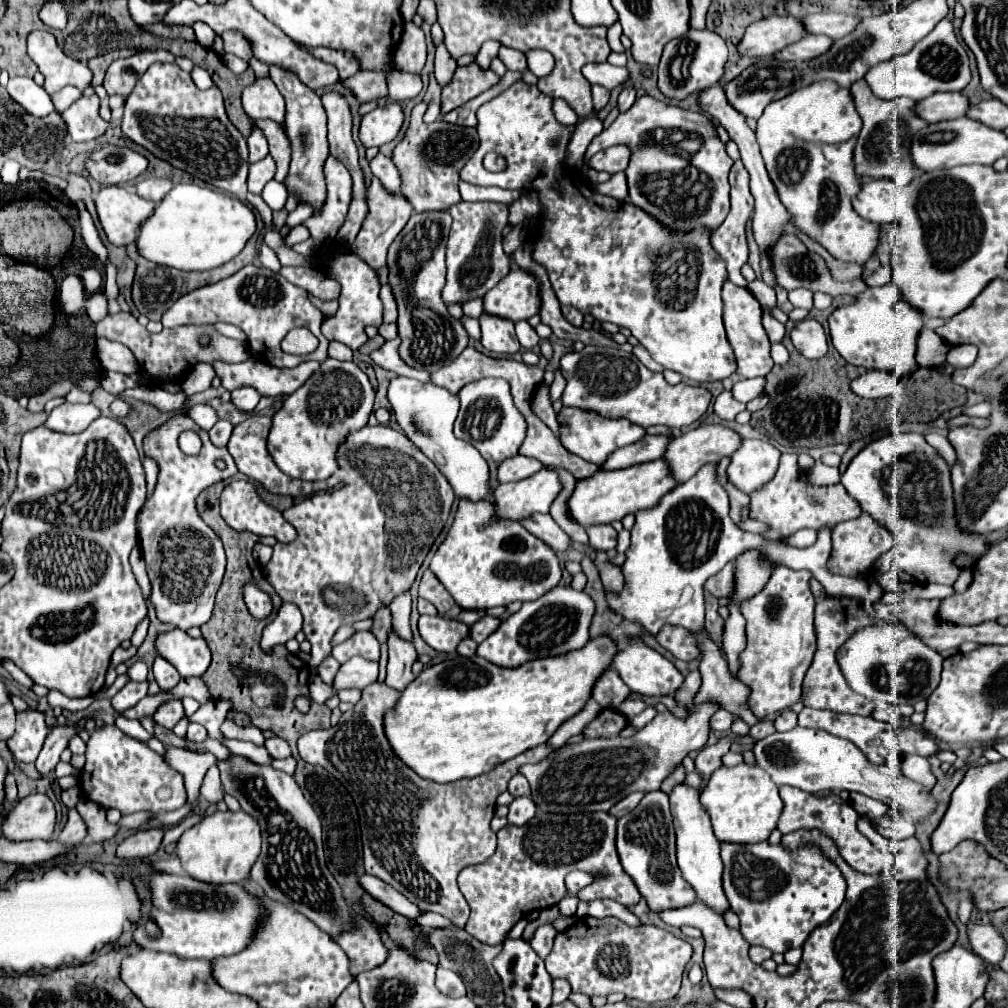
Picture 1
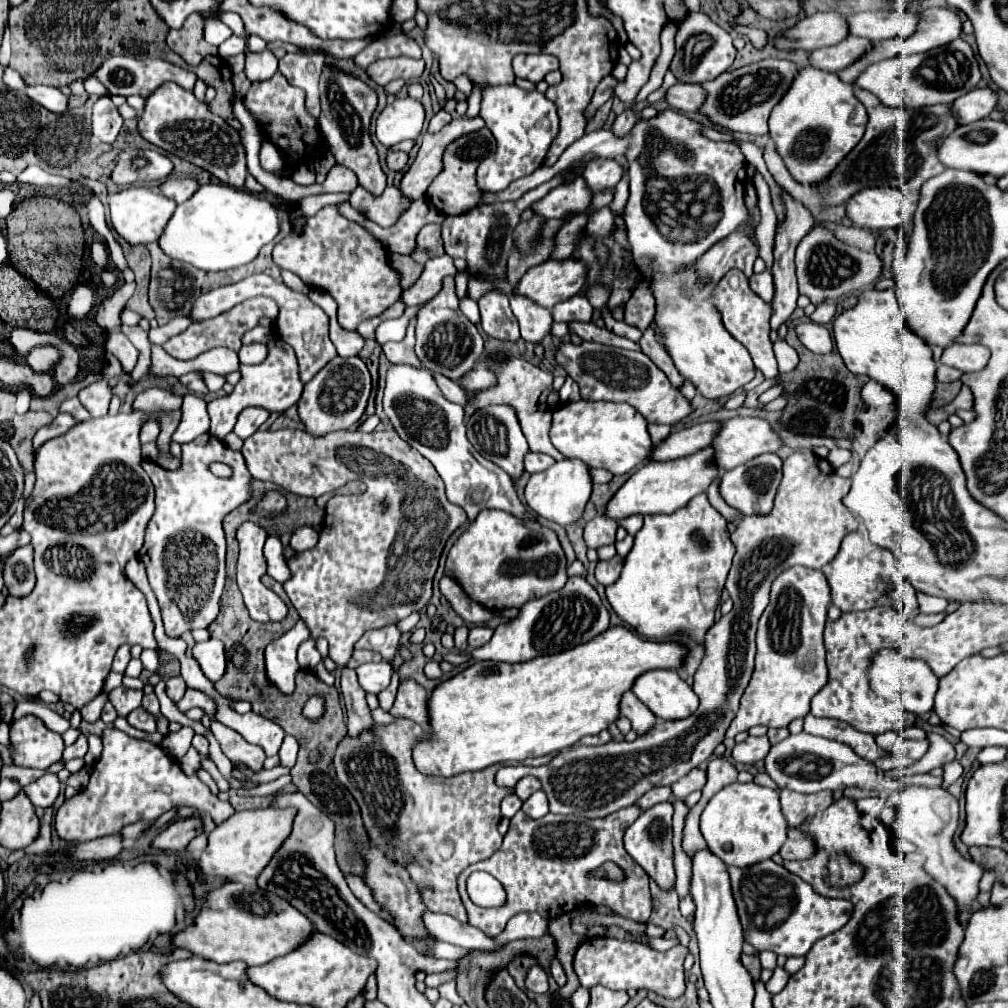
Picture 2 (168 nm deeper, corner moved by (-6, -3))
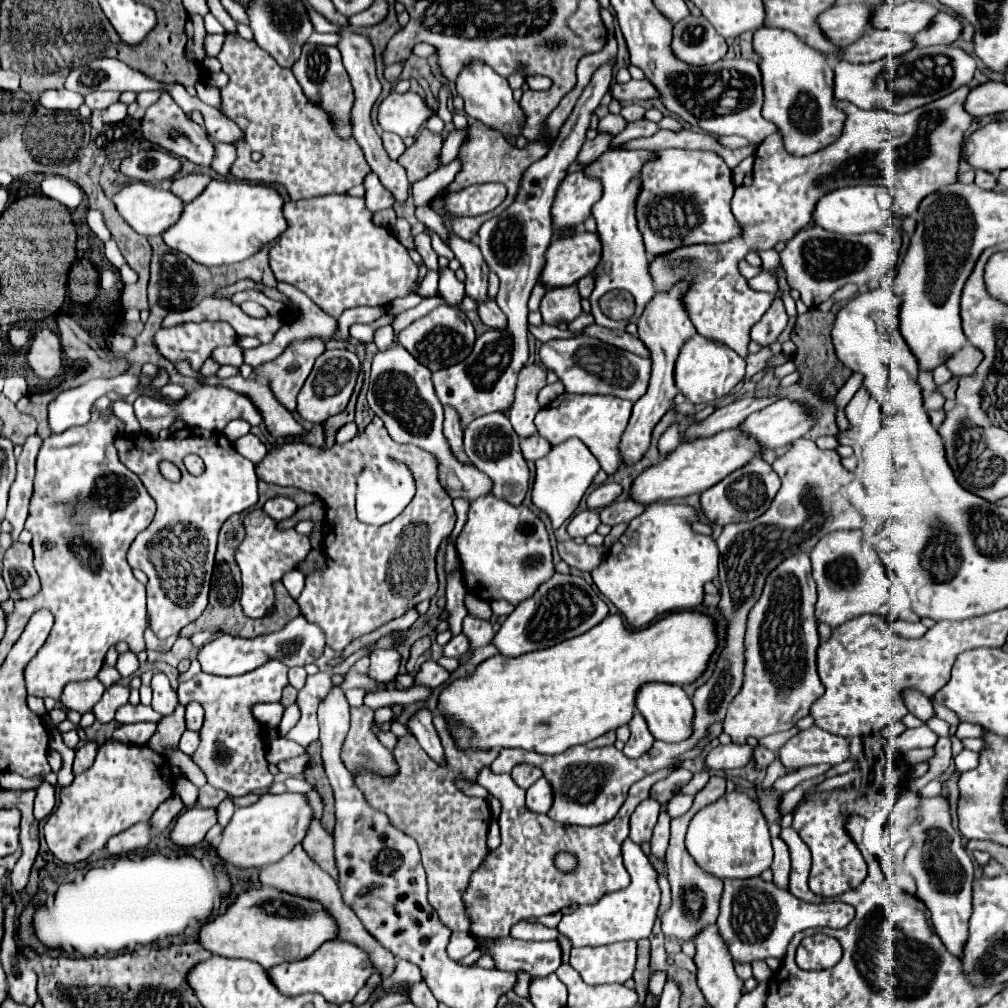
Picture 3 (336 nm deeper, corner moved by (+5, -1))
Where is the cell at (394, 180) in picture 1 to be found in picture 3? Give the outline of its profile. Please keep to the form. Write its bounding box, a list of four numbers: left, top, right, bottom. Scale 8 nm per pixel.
[381,132,405,160]

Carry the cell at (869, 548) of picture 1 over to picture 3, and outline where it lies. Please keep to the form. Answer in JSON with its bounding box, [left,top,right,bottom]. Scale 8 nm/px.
[811,530,891,628]

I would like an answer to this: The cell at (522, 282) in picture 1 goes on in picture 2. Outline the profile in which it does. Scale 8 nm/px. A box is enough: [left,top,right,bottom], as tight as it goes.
[512,260,586,308]

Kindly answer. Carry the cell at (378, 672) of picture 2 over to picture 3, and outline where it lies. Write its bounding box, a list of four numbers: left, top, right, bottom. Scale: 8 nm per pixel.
[369,650,401,682]

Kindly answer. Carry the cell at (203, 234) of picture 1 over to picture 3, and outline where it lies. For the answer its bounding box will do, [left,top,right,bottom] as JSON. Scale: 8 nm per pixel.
[163,180,289,266]

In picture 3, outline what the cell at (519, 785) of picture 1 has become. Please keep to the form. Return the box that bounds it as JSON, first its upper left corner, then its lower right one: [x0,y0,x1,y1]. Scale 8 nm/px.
[511,764,543,790]

